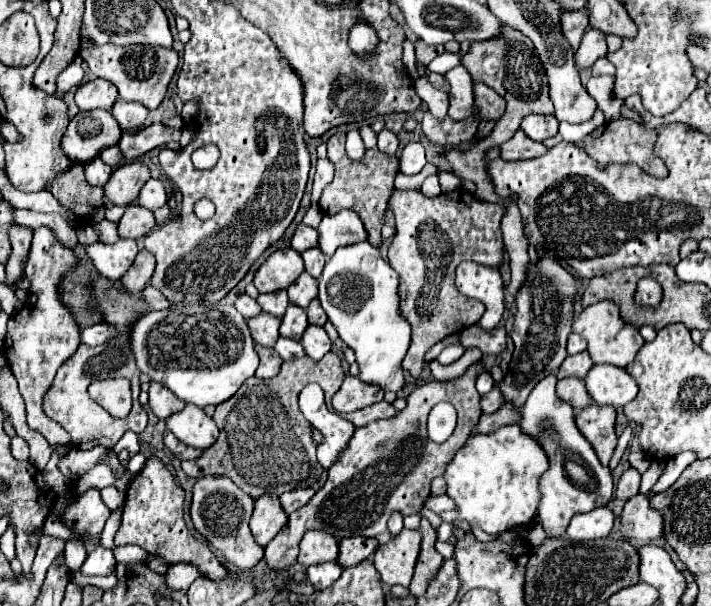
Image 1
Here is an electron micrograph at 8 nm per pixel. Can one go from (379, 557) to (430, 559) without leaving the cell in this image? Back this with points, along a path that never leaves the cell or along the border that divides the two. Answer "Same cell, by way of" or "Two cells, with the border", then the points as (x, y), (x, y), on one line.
Two cells, with the border (408, 587), (410, 585), (410, 582), (412, 581), (414, 575), (414, 568), (416, 567), (416, 562), (421, 550), (421, 534), (418, 530)

